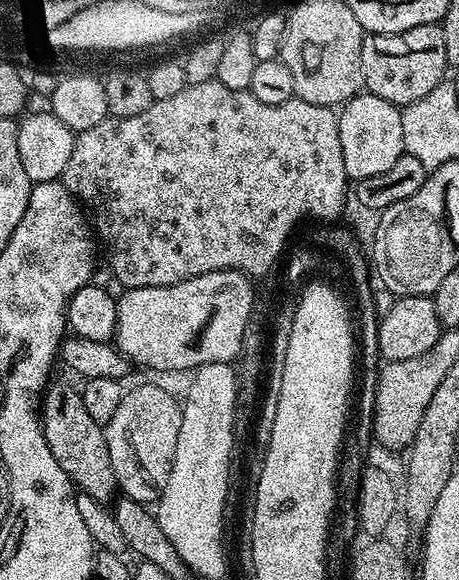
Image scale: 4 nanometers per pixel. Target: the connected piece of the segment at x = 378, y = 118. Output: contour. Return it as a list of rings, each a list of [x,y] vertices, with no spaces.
[[[363,90],[341,105],[337,118],[347,181],[357,182],[372,178],[383,170],[389,170],[396,163],[396,158],[404,155],[404,122],[399,105],[384,98],[376,98],[376,94]]]

